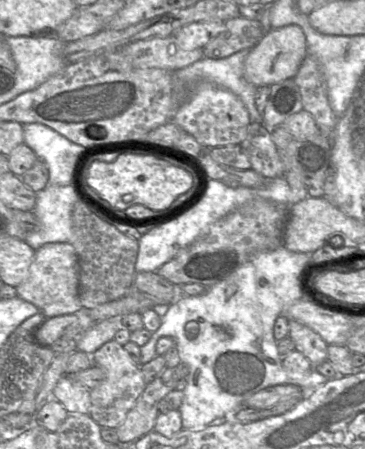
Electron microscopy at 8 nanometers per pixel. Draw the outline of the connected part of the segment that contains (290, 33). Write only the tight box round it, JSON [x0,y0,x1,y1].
[244,25,307,87]

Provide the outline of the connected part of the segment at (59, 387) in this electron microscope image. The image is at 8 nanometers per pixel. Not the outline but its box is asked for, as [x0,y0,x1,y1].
[52,375,90,414]

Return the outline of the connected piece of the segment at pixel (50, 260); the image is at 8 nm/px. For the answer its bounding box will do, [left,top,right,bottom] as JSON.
[16,243,82,318]

